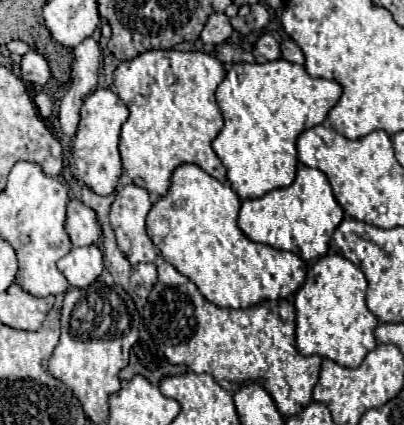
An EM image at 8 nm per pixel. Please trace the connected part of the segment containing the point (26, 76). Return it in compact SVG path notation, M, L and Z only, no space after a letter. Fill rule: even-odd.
M30 50L22 56L20 72L22 72L22 80L38 84L38 86L44 86L50 80L50 68L48 68L46 58L34 50Z

